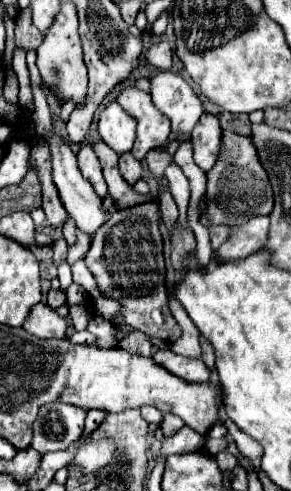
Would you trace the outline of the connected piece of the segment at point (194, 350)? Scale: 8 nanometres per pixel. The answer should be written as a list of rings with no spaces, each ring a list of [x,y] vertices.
[[[169,284],[169,308],[175,316],[175,320],[181,324],[181,338],[171,346],[173,352],[177,354],[183,354],[183,356],[189,356],[189,358],[199,358],[201,356],[201,344],[199,344],[199,332],[197,332],[197,326],[191,322],[191,318],[187,316],[185,308],[181,308],[179,300],[175,300],[175,286]]]

